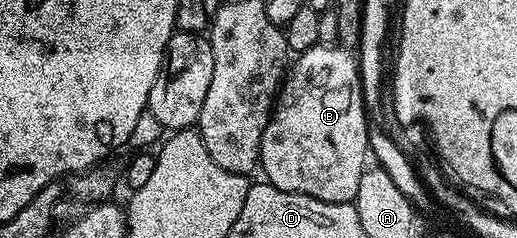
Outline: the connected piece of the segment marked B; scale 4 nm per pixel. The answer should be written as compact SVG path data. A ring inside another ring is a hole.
M318 44L312 46L309 50L304 50L302 54L296 55L295 61L292 63L291 69L288 71L287 77L283 82L283 89L280 91L279 97L276 99L273 112L269 115L269 123L261 137L261 160L259 170L264 181L269 182L275 188L279 188L283 192L295 192L303 196L311 196L315 200L323 200L324 202L352 202L355 192L359 192L359 176L363 176L363 172L367 169L367 161L365 162L365 154L370 153L369 148L369 131L371 123L365 116L364 100L359 93L358 81L358 55L351 52L342 44Z

